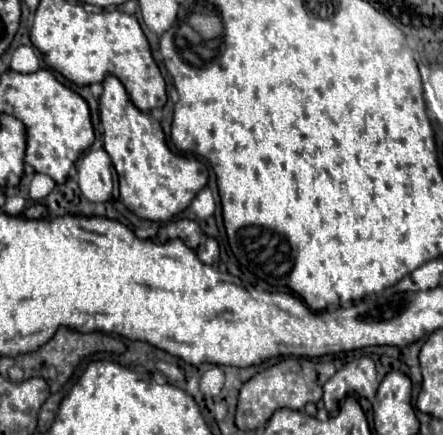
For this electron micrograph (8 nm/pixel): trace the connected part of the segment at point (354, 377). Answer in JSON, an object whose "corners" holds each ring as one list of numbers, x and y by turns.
{"corners":[[367,356,343,366,323,386,322,400,328,412,336,411,347,395,358,395,373,400,380,382,377,382,375,362]]}

